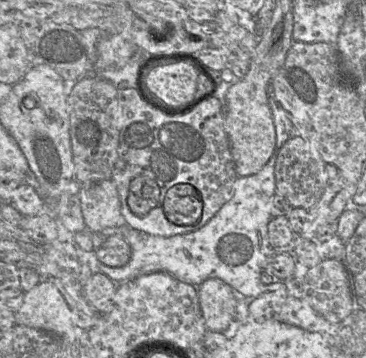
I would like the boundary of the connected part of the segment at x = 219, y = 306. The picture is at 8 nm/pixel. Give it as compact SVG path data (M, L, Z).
M209 278L197 286L197 292L207 329L224 332L235 318L235 290L221 279Z

